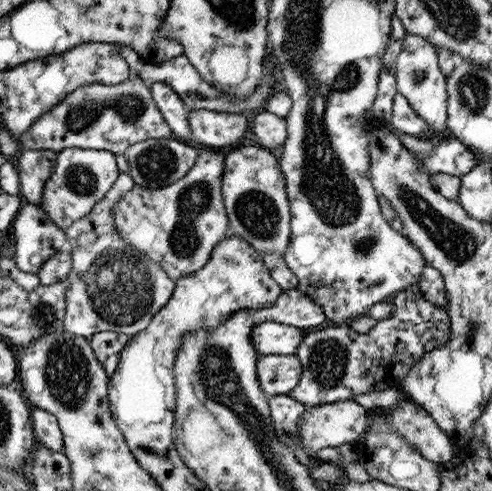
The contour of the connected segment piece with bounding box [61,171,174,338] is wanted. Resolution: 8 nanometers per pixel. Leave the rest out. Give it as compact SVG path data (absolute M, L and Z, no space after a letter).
M119 171L111 188L89 213L72 222L65 230L66 247L71 255L71 270L63 278L69 283L65 290L65 314L62 331L68 336L89 338L103 331L118 332L128 337L141 332L153 314L165 306L173 292L174 281L149 256L135 251L115 232L113 205L133 187L133 179Z

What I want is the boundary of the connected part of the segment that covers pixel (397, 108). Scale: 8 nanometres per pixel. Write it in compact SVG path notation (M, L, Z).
M395 93L392 99L391 116L388 121L391 127L403 134L419 138L429 137L430 132L427 123L415 115L409 101L399 93Z

